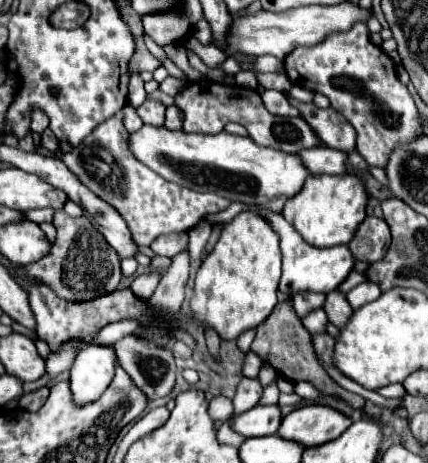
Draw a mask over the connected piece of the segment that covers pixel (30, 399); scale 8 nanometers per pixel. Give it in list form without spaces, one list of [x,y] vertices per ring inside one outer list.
[[[42,387],[29,394],[23,395],[19,400],[18,406],[29,412],[37,412],[47,400],[49,394],[49,389]]]

